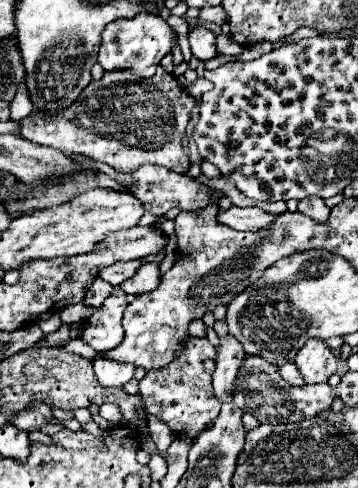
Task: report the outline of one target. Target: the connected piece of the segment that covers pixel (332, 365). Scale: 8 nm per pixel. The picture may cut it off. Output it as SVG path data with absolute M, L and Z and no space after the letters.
M308 340L308 344L298 350L294 362L304 378L304 384L328 382L338 368L338 358L334 358L322 340Z

